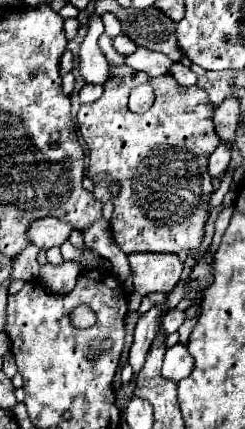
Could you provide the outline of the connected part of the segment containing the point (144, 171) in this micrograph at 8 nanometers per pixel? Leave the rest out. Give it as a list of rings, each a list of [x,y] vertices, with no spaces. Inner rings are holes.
[[[126,65],[112,67],[110,79],[104,85],[104,95],[90,103],[82,105],[78,111],[78,129],[90,149],[90,179],[94,179],[100,173],[106,173],[108,179],[96,183],[94,195],[98,201],[106,203],[112,201],[114,213],[110,221],[112,237],[116,245],[128,255],[136,251],[148,251],[148,253],[192,253],[200,247],[204,239],[204,225],[210,211],[210,197],[214,193],[212,177],[208,175],[208,153],[212,153],[220,145],[220,137],[214,131],[212,123],[212,111],[214,105],[208,99],[208,93],[200,87],[182,87],[176,83],[176,79],[166,73],[160,77],[148,77],[146,73],[134,71]],[[142,83],[150,83],[156,93],[154,105],[138,115],[128,109],[128,97],[132,89],[136,89]],[[110,181],[116,181],[120,185],[116,195],[110,195],[108,187]]]

